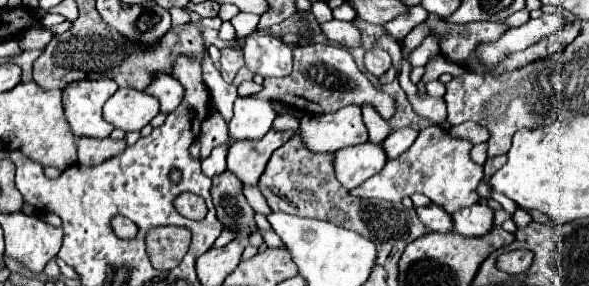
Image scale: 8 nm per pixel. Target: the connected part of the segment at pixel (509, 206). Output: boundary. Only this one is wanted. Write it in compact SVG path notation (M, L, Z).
M489 178L484 179L484 181L491 188L491 198L499 202L505 211L513 215L513 213L515 213L515 211L517 210L518 206L513 201L511 201L511 199L505 197L505 195L496 192L492 188Z

